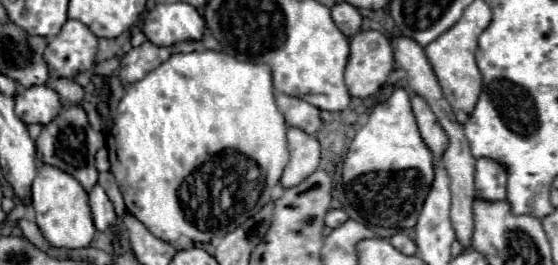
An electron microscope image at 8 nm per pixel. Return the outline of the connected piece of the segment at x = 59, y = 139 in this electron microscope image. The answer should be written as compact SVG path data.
M72 105L66 111L66 117L56 117L54 121L50 121L50 125L44 125L40 137L36 139L38 161L54 165L54 167L62 169L64 173L70 173L88 193L98 183L94 155L100 147L104 147L104 135L90 127L90 121L80 105Z

